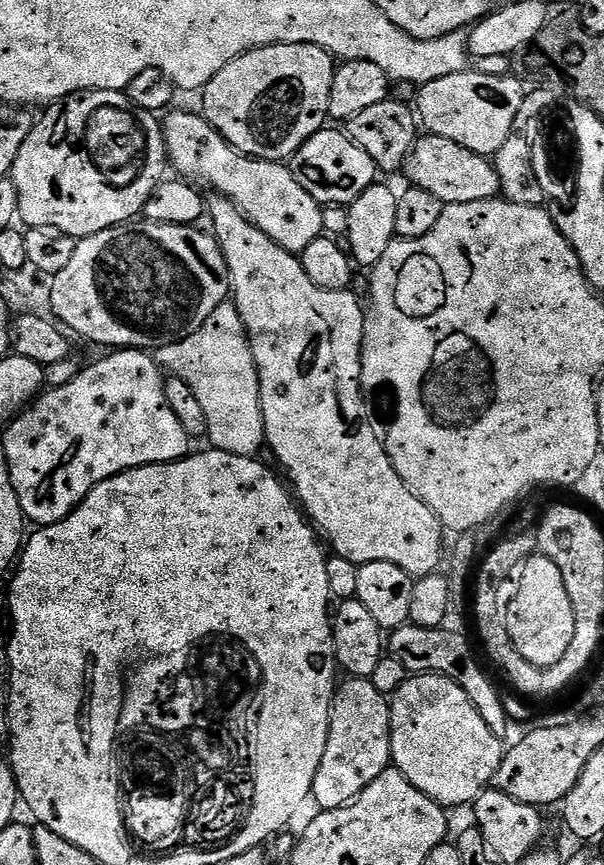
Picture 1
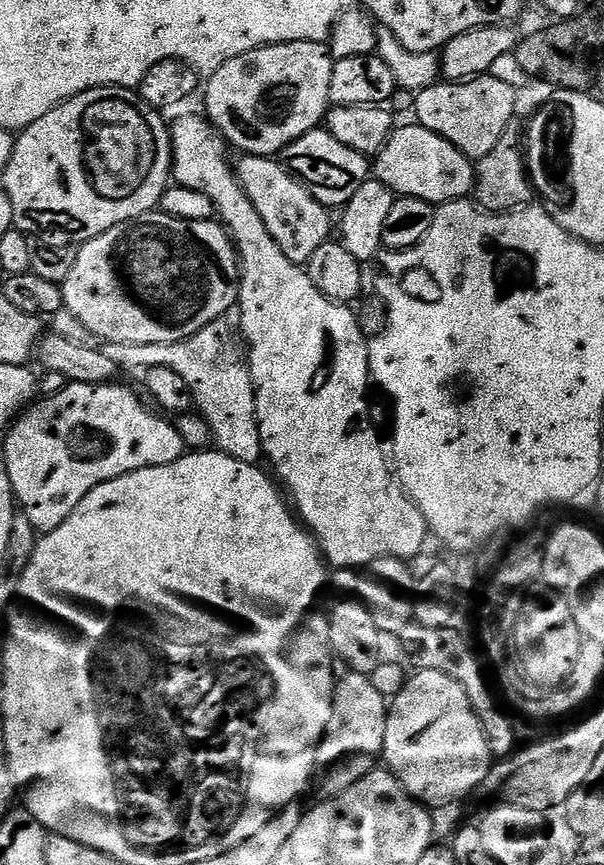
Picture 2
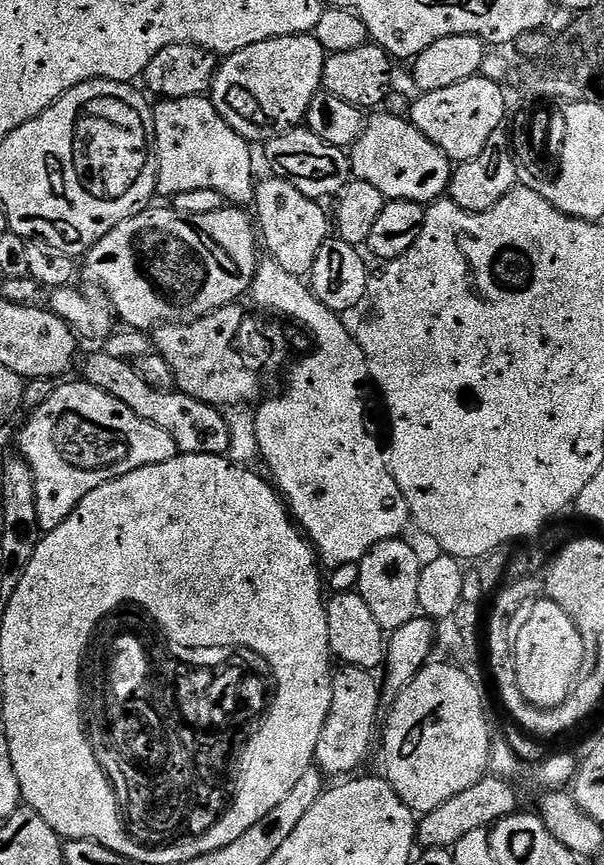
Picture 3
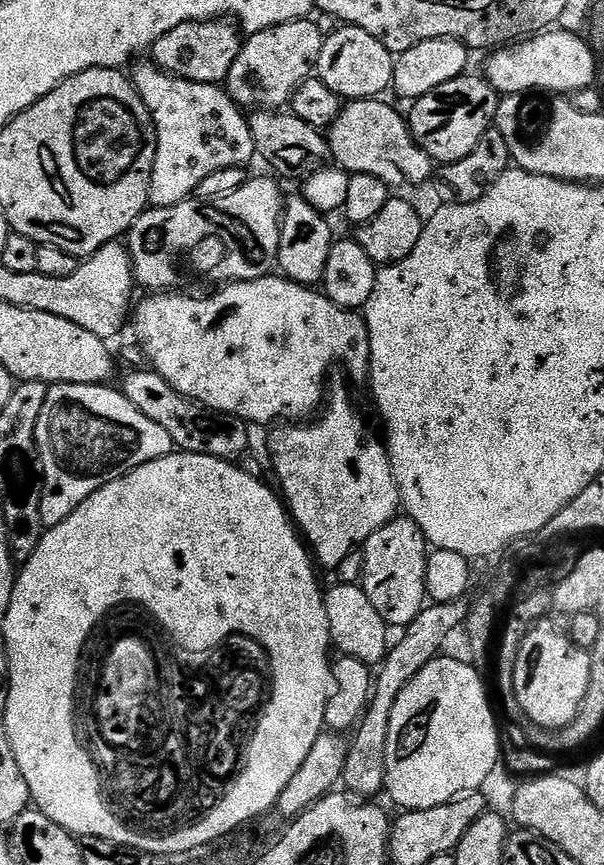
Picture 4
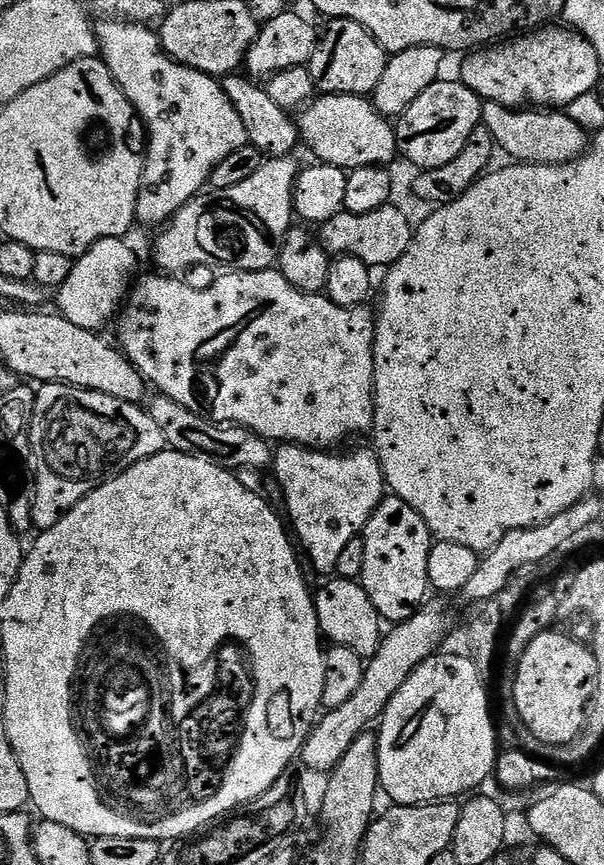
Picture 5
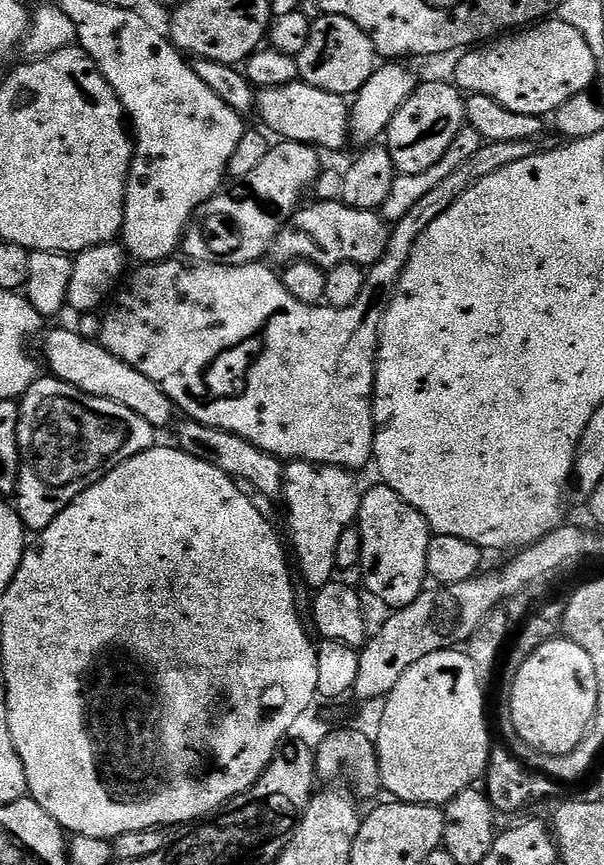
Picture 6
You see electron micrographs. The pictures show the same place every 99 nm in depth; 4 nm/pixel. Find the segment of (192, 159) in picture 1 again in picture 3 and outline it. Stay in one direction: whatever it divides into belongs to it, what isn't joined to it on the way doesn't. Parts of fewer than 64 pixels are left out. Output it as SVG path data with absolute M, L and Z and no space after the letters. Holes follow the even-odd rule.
M271 178L256 184L254 216L262 233L262 244L268 247L267 255L286 274L304 278L314 266L314 258L318 258L318 250L330 238L330 216L324 213L323 203L311 200L302 190L298 190L288 180Z

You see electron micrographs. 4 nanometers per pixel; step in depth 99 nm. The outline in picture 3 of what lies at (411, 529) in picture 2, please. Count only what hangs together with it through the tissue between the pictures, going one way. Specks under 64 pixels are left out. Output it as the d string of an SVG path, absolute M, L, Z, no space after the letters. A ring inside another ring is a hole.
M207 95L186 96L181 100L161 99L153 107L152 117L158 158L156 191L161 197L208 189L222 194L232 206L248 206L255 201L253 145L227 124ZM271 258L261 259L257 266L251 296L258 307L297 320L316 343L316 349L309 356L302 357L287 369L288 381L280 396L261 399L255 409L260 460L268 463L275 487L282 493L295 523L314 545L323 567L331 570L359 564L378 542L403 537L404 531L410 528L404 492L398 482L394 482L385 449L383 452L379 442L368 436L368 424L364 421L364 383L367 385L370 380L366 354L354 332L352 336L351 330L340 321L343 319L328 309L301 277L286 274L286 270Z

